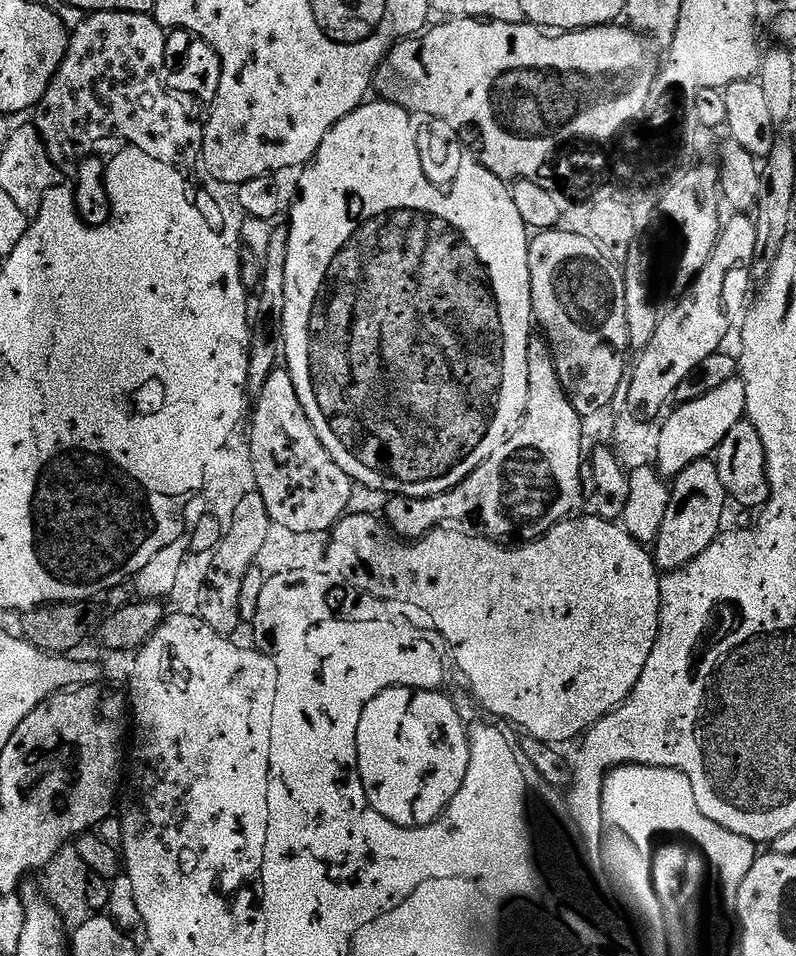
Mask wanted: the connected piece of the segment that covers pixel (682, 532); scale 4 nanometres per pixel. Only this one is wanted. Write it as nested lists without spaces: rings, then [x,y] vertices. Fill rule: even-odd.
[[[711,459],[696,460],[682,470],[671,481],[666,506],[666,518],[662,518],[662,530],[654,545],[657,569],[685,568],[691,560],[698,558],[706,546],[710,546],[721,535],[720,523],[724,520],[726,493],[718,478],[718,470]]]

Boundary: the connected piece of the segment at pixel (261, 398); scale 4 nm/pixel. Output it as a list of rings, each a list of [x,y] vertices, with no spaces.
[[[277,366],[273,370],[266,386],[262,386],[255,400],[250,412],[254,483],[255,491],[260,493],[262,502],[268,511],[269,521],[296,532],[322,531],[327,533],[335,528],[336,521],[349,511],[348,502],[354,482],[345,474],[342,466],[334,462],[326,446],[322,446],[310,418],[306,418],[306,410],[294,390],[294,382],[290,378],[287,367]]]

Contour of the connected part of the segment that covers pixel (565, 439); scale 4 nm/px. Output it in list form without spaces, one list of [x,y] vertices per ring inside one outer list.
[[[533,334],[528,339],[528,401],[520,423],[515,425],[514,431],[507,437],[509,440],[505,444],[497,443],[491,454],[457,488],[423,498],[389,495],[384,505],[383,519],[397,536],[409,542],[420,539],[437,526],[460,522],[456,520],[477,520],[480,524],[488,524],[489,533],[504,532],[507,528],[516,532],[524,520],[523,539],[528,542],[539,540],[550,530],[550,521],[559,516],[560,512],[568,511],[576,500],[577,473],[582,468],[580,459],[586,456],[586,450],[584,454],[584,448],[580,445],[580,424],[582,418],[564,392],[547,339],[543,335]]]

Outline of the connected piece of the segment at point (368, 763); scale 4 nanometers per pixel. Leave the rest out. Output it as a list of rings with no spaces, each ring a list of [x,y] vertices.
[[[387,688],[365,706],[358,722],[356,752],[360,781],[366,786],[370,806],[400,828],[420,827],[436,820],[465,780],[470,747],[463,739],[457,741],[444,735],[444,730],[458,732],[463,721],[462,712],[453,697],[442,693],[431,689]]]

